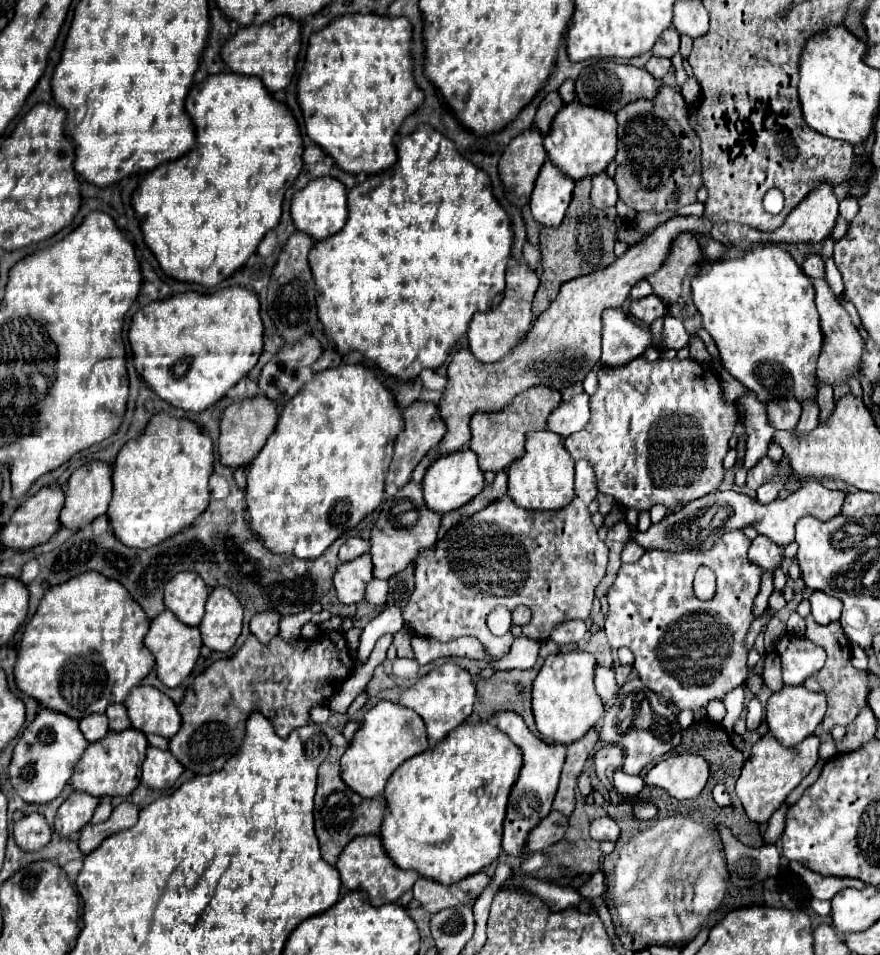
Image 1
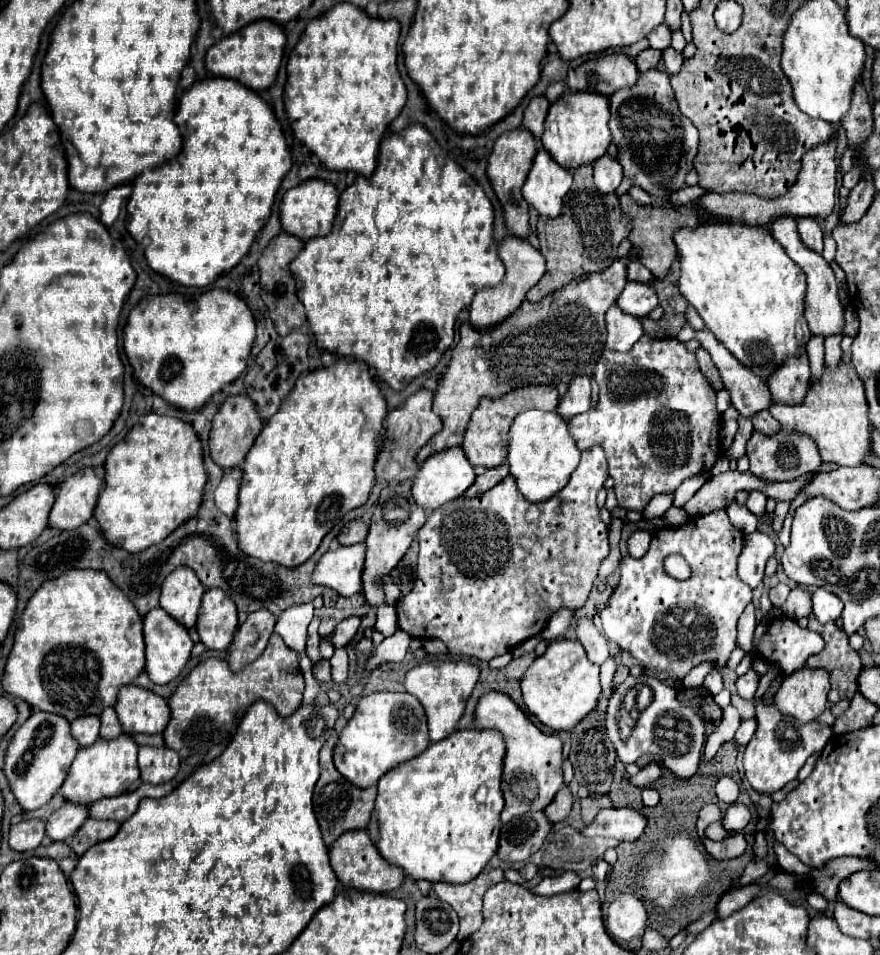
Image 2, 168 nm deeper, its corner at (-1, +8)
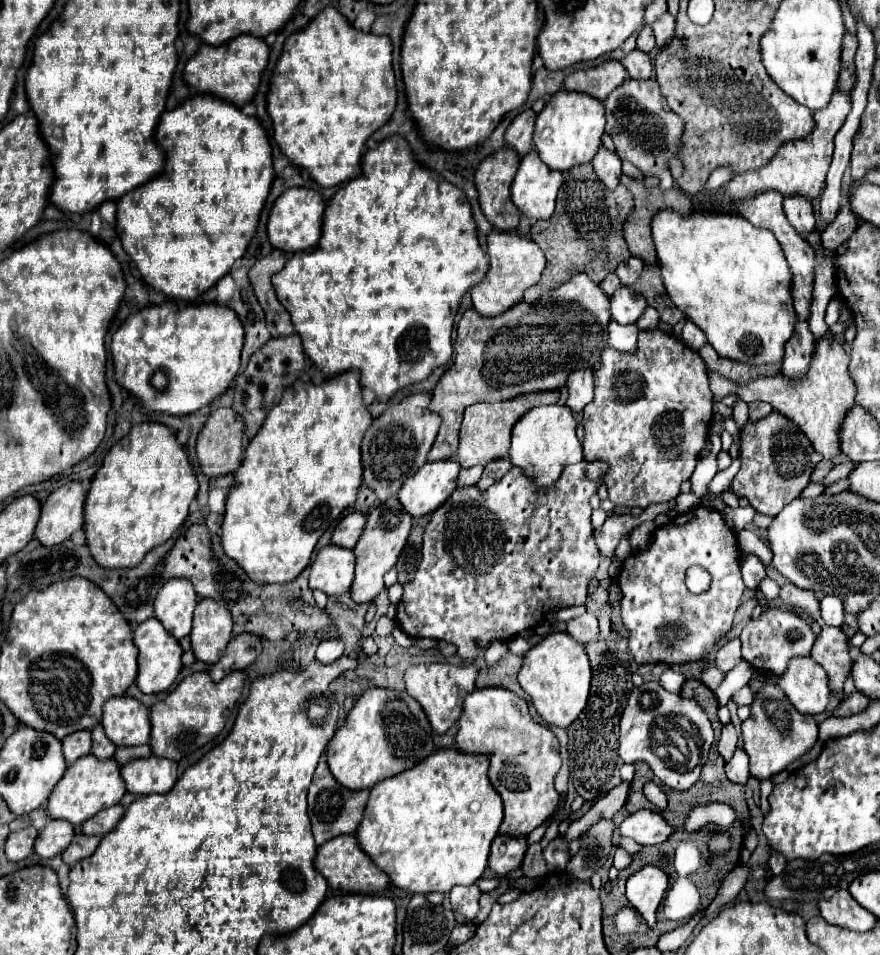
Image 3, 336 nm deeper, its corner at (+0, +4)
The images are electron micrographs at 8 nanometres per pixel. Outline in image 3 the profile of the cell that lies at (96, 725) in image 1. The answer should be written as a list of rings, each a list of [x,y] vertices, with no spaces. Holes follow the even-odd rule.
[[[78,730],[76,734],[70,734],[68,738],[64,738],[62,750],[64,750],[66,764],[72,764],[78,758],[90,754],[90,746],[92,746],[92,738],[90,738],[88,730]]]

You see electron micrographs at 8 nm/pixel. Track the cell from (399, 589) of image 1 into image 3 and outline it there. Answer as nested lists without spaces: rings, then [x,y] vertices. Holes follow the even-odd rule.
[[[430,514],[424,516],[424,518],[418,518],[414,520],[412,524],[412,532],[408,536],[408,542],[396,562],[396,570],[398,570],[398,580],[402,584],[406,584],[408,580],[412,580],[418,564],[420,564],[420,546],[422,546],[422,534],[424,534],[424,528],[426,524],[430,522]]]

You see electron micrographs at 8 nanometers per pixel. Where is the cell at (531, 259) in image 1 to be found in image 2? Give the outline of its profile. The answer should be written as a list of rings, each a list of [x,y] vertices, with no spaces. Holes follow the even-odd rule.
[[[517,128],[517,130],[509,130],[505,134],[501,134],[493,146],[493,152],[489,156],[489,168],[487,168],[487,176],[493,184],[493,190],[499,198],[499,202],[503,204],[505,210],[505,222],[507,228],[513,236],[517,238],[527,238],[529,236],[529,206],[521,194],[521,186],[525,184],[525,178],[531,170],[531,162],[533,156],[537,154],[537,140],[533,134],[529,134],[529,130],[525,128]]]

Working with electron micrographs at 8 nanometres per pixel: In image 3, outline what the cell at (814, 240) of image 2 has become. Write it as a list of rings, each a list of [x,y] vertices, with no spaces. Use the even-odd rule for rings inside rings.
[[[784,198],[784,212],[786,212],[788,222],[794,226],[794,230],[802,238],[806,238],[810,232],[816,230],[814,210],[808,198]]]

